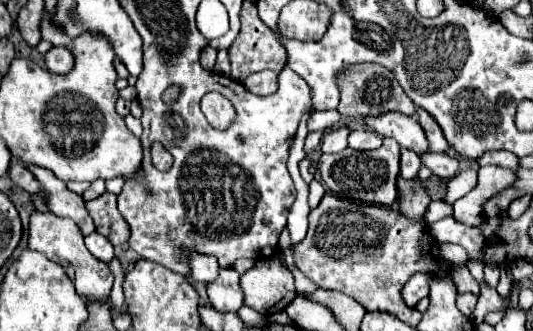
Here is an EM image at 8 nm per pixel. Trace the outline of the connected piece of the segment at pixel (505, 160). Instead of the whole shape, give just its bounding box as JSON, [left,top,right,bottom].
[477,152,517,170]

